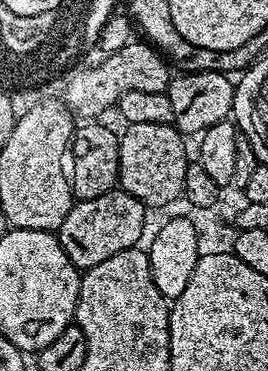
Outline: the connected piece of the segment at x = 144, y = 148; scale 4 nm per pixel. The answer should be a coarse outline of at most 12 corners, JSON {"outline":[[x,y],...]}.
{"outline":[[128,125],[119,186],[145,208],[181,198],[190,162],[175,126]]}

